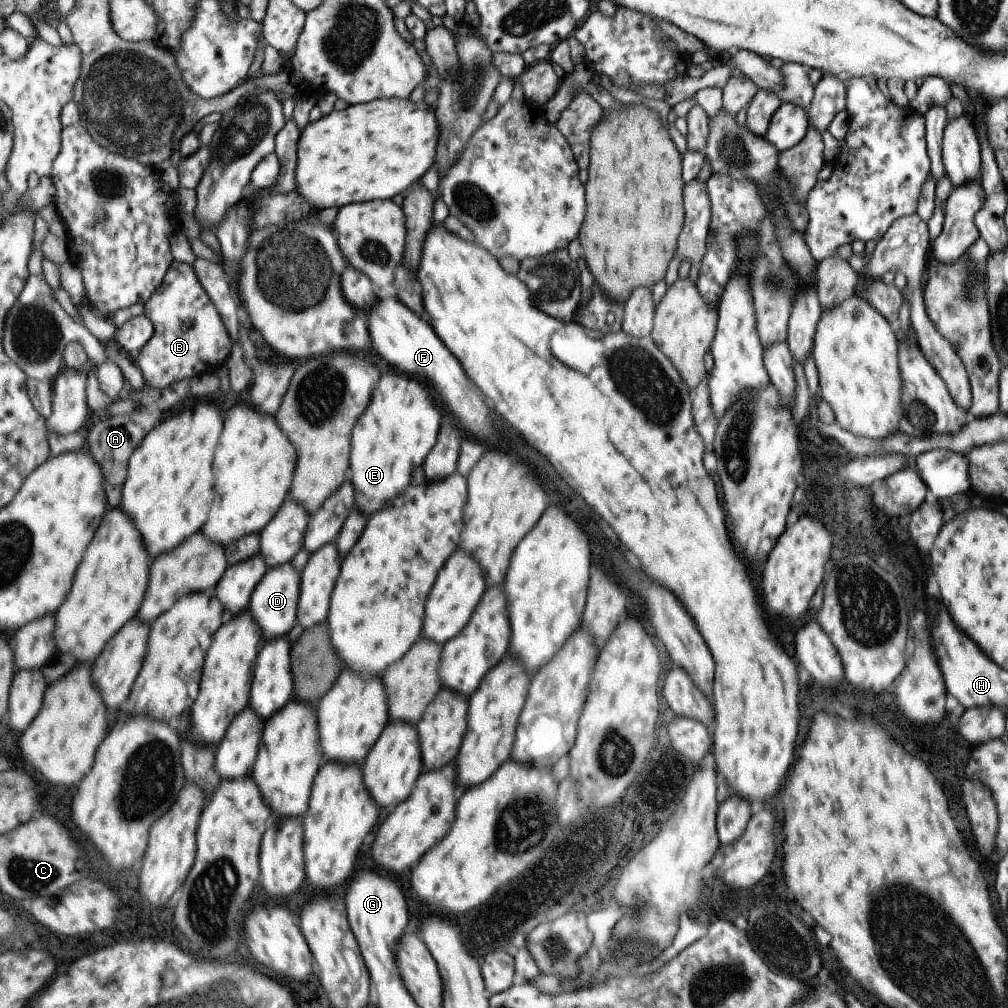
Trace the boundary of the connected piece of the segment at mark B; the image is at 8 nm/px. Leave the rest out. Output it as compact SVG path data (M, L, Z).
M175 260L167 272L163 285L155 292L154 297L145 304L145 315L153 322L155 336L151 338L146 349L138 356L137 366L149 386L162 390L174 385L179 380L211 374L219 366L227 365L227 360L233 352L234 342L223 323L218 307L215 306L205 287L199 282L198 274L195 274L193 265Z

